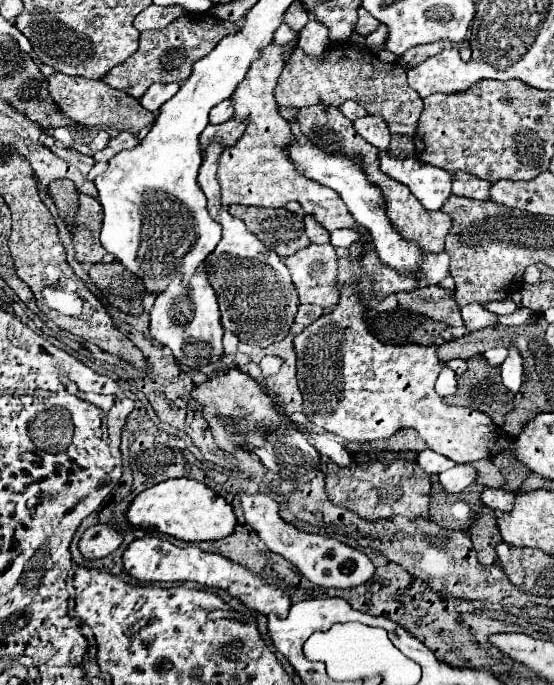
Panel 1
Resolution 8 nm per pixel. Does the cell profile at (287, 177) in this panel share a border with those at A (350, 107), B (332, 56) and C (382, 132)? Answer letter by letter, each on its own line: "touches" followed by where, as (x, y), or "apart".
A: apart
B: touches (276, 84)
C: apart

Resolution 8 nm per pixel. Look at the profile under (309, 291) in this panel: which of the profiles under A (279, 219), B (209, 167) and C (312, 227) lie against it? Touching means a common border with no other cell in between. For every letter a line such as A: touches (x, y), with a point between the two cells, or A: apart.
A: touches (297, 251)
B: touches (291, 279)
C: touches (320, 243)

